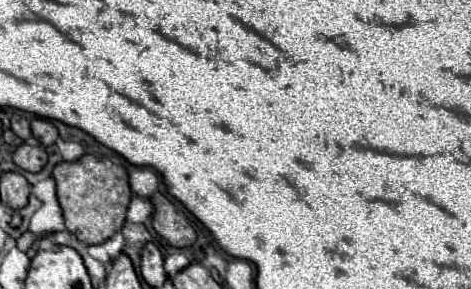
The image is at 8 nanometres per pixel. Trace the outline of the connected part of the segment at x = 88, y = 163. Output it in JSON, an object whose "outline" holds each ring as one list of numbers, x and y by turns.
{"outline":[[83,155,77,161,61,161,53,169,57,197,63,209,65,227,83,243,97,245,107,241,125,223,127,205,131,201,129,175,125,167,113,165,107,157]]}

